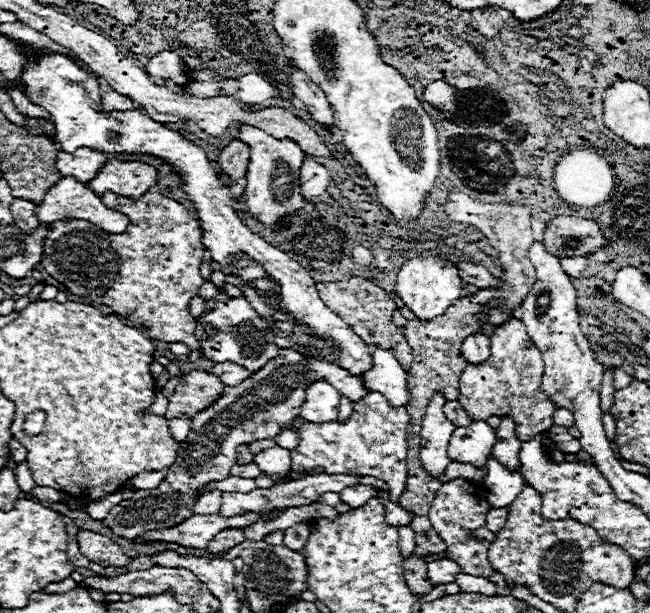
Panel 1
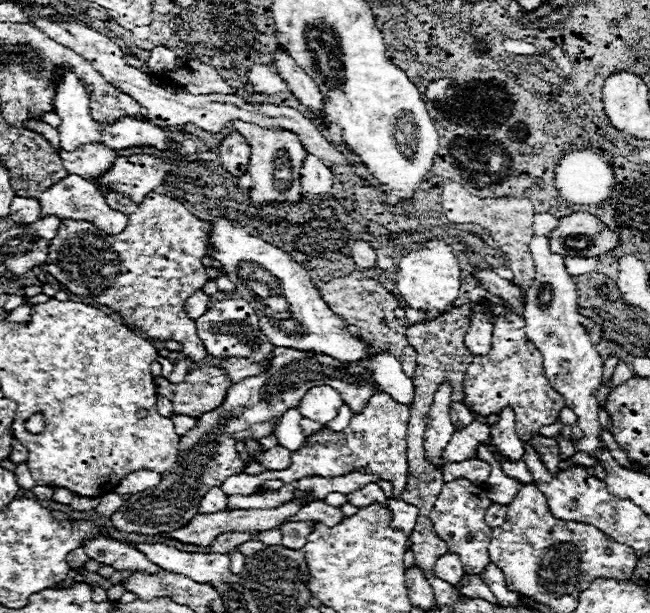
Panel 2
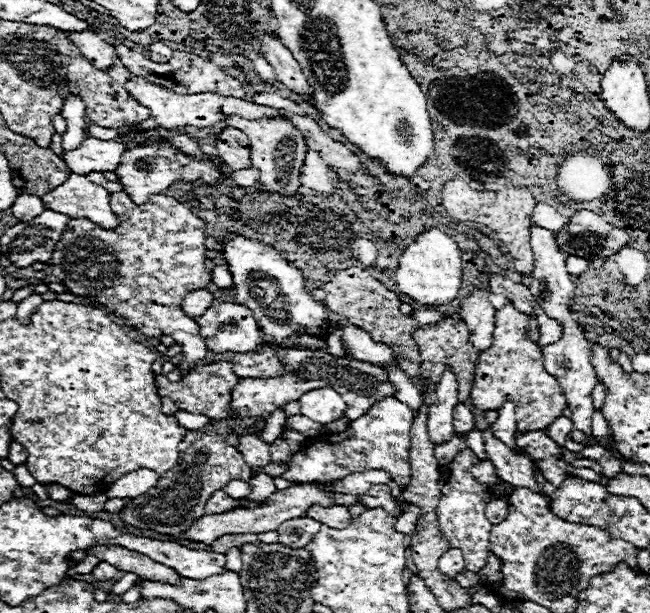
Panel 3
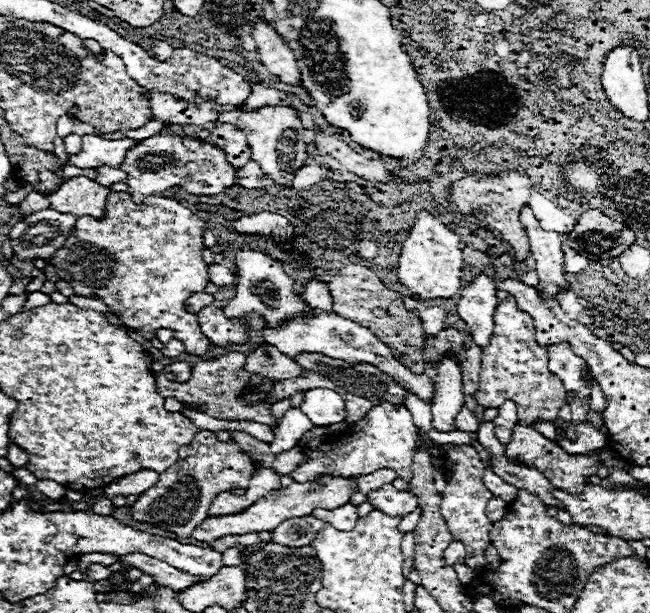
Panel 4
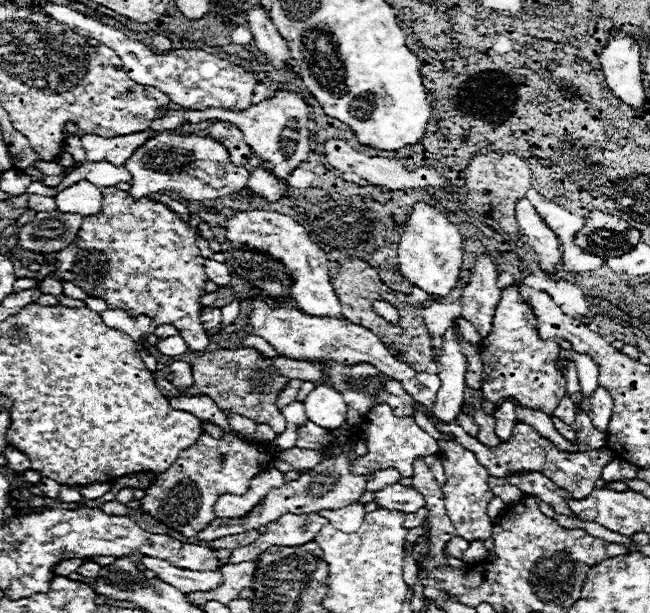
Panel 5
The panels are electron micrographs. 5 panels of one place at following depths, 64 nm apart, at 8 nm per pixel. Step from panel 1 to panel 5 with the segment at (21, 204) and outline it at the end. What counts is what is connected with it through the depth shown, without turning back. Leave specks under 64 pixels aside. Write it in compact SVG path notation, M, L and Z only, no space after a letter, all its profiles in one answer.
M30 194L30 198L28 198L28 210L34 210L34 212L50 212L50 210L56 210L56 202L54 202L52 196Z

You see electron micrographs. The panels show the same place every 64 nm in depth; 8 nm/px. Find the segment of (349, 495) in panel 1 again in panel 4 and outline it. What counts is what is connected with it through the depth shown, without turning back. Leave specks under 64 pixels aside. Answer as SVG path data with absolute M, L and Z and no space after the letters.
M384 484L384 488L370 492L368 502L388 516L406 516L418 508L418 496L408 490L396 490L392 484Z

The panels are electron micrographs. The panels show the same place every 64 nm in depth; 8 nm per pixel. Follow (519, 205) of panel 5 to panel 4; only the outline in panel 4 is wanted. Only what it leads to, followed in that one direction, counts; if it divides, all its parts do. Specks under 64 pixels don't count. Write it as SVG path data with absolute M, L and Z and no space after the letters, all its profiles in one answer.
M530 206L522 208L520 222L524 224L530 252L536 264L536 274L540 278L536 290L544 298L556 298L560 290L570 288L564 278L564 254L562 254L560 236L556 232L548 232L540 228Z

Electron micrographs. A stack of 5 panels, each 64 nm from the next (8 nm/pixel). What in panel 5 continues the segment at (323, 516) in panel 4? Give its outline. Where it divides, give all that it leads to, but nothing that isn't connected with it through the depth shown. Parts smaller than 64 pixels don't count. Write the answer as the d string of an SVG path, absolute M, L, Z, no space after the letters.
M354 502L350 506L338 508L338 510L324 510L324 512L318 512L318 514L328 518L328 522L332 522L338 530L348 532L348 534L356 532L360 528L364 516L366 516L364 504L360 504L360 502Z

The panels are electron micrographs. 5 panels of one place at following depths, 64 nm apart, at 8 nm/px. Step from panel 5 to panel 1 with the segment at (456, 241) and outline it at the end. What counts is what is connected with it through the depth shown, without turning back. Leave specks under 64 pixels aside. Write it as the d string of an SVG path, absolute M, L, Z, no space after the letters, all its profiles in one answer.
M446 254L414 256L406 260L398 270L396 294L416 314L418 320L428 322L436 316L442 316L460 298L460 292L462 292L462 278L458 276L458 268L454 266L454 262Z

